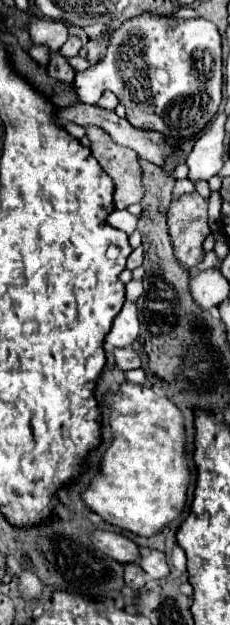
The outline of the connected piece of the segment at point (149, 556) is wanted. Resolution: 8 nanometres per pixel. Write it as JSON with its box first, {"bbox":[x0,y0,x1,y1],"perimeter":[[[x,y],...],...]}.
{"bbox":[140,548,170,578],"perimeter":[[[142,548],[142,552],[140,552],[140,566],[150,578],[164,578],[164,576],[170,574],[168,562],[166,562],[166,554],[158,552],[158,550]]]}

